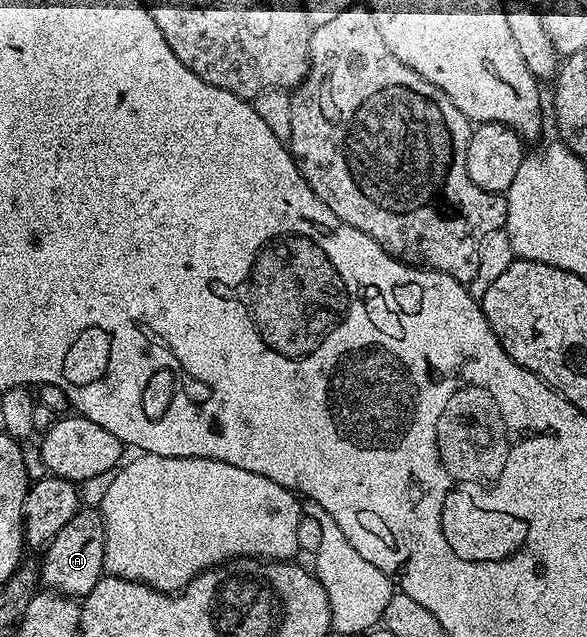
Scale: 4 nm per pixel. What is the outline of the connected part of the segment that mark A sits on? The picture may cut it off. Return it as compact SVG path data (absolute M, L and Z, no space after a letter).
M83 507L45 545L40 556L40 580L47 589L57 590L64 596L84 598L104 575L104 522L101 511Z

